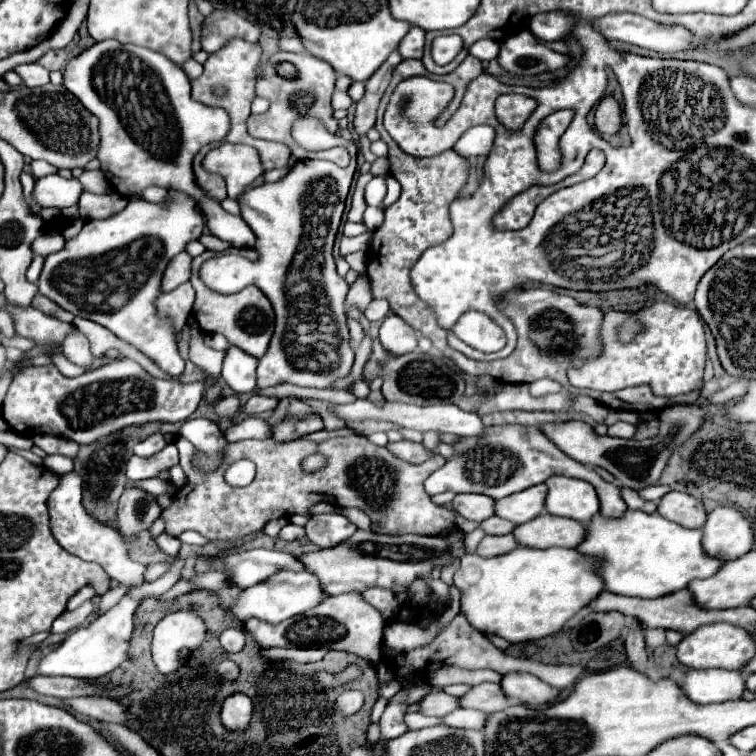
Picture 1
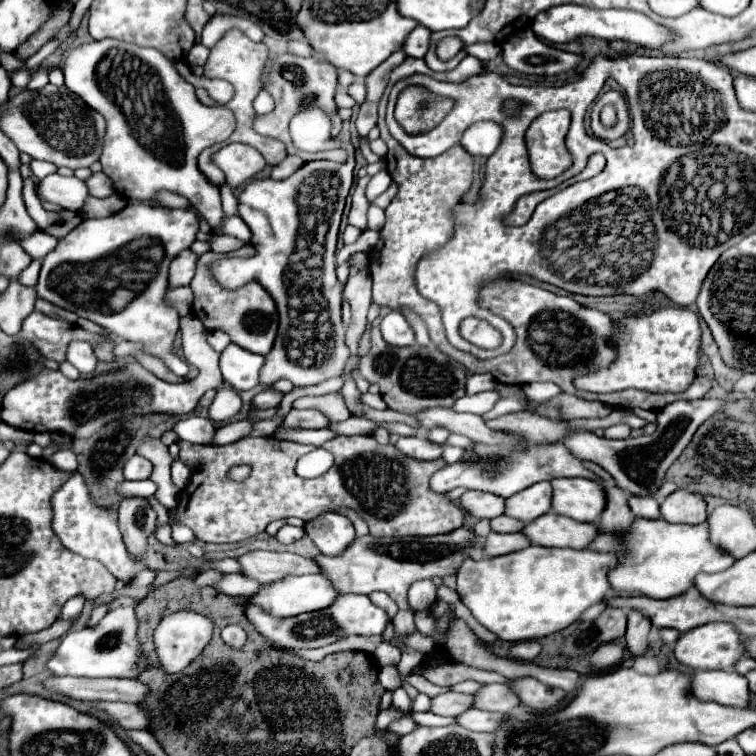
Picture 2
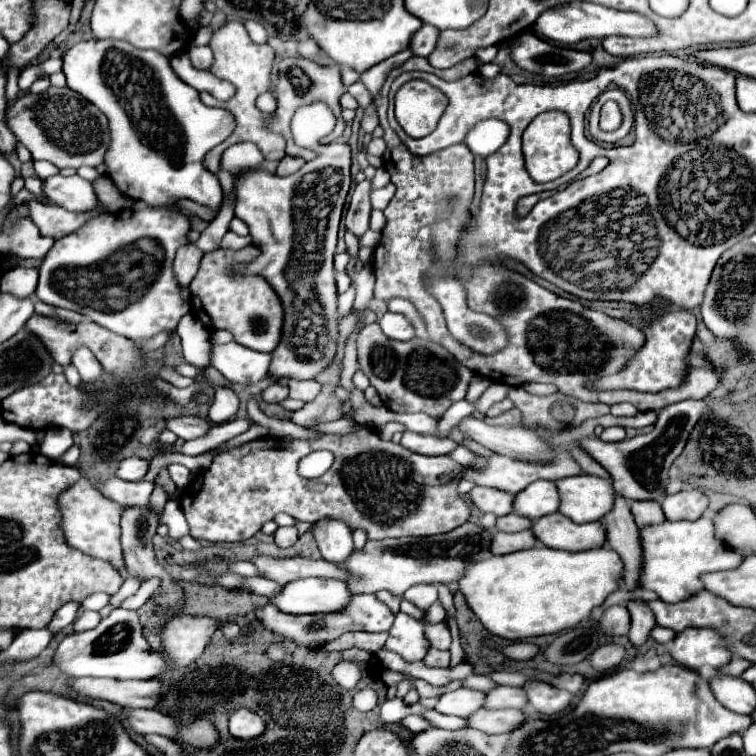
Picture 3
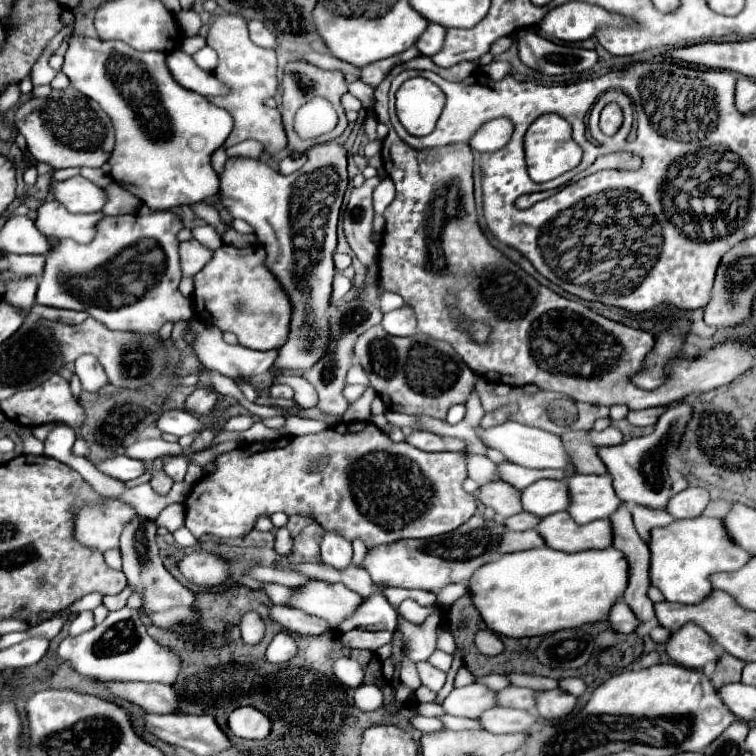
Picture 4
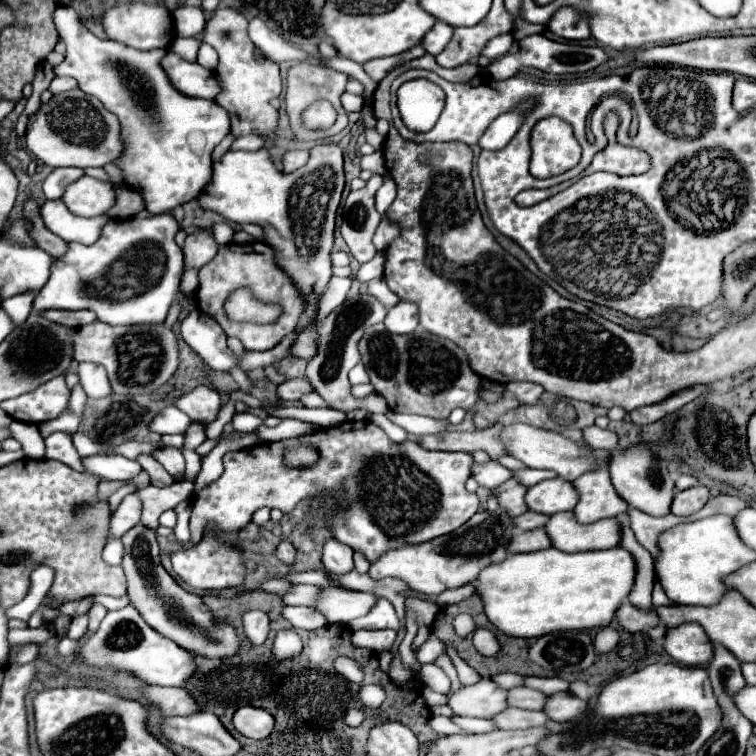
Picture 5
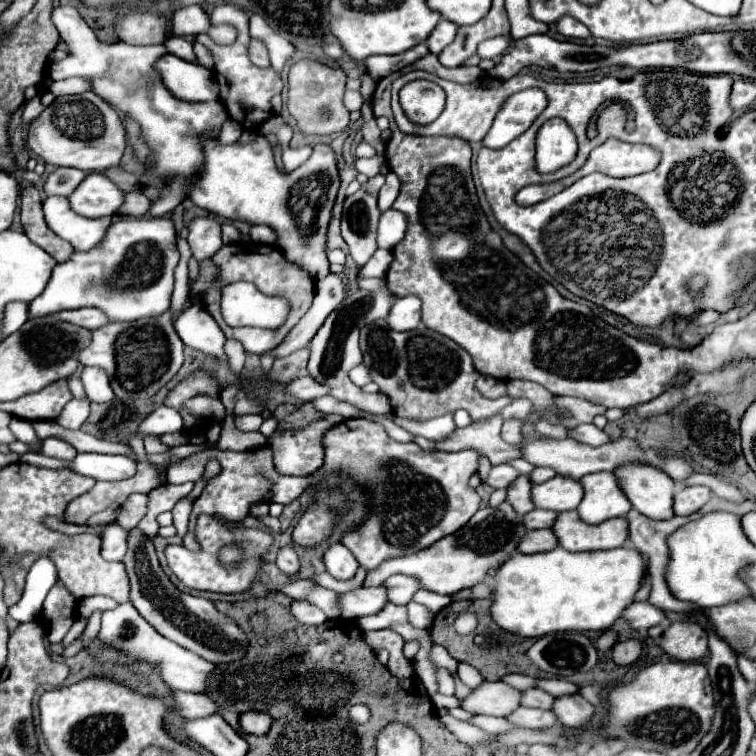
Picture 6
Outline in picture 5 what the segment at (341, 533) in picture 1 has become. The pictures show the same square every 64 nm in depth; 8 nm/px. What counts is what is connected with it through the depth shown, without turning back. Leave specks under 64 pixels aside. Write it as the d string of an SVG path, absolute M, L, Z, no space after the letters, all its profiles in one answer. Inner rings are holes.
M332 538L332 540L328 540L324 544L324 554L322 554L324 568L330 574L336 574L336 576L348 574L348 572L354 570L352 554L354 554L354 550L350 550L346 544L342 544L336 538Z

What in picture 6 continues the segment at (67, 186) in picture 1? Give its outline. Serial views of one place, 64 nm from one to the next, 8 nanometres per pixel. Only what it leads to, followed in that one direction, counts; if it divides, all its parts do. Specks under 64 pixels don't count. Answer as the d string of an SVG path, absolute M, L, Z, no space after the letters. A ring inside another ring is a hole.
M94 172L70 196L70 204L86 218L114 216L124 204L124 192L108 176Z

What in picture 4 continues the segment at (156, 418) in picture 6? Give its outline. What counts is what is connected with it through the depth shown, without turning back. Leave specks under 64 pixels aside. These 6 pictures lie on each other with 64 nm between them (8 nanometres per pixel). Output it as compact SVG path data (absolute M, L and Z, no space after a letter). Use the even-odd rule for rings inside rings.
M168 410L164 412L158 420L158 430L160 432L168 432L168 434L180 434L186 436L194 430L202 430L202 422L200 418L184 412L184 410Z

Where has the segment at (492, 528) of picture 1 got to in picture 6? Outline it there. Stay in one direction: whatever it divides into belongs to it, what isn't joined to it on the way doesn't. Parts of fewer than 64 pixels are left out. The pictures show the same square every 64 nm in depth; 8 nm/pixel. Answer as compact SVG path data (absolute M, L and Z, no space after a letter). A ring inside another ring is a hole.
M536 508L524 516L524 522L528 528L550 528L556 522L556 518L558 518L558 512L554 512L554 510Z

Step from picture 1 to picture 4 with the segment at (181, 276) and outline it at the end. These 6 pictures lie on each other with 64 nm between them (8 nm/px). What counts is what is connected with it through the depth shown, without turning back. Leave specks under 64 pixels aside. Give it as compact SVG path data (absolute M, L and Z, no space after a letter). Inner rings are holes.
M188 240L180 244L180 260L182 260L182 274L184 276L194 276L198 270L204 268L206 262L212 258L212 250L202 246L198 240Z

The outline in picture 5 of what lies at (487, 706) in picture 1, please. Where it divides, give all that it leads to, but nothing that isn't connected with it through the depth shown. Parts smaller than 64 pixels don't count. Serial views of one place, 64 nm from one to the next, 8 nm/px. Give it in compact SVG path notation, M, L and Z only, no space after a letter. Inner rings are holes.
M526 686L510 690L510 706L516 706L516 708L542 710L546 700L548 700L546 694L542 694L538 690L532 690L532 688L526 688Z

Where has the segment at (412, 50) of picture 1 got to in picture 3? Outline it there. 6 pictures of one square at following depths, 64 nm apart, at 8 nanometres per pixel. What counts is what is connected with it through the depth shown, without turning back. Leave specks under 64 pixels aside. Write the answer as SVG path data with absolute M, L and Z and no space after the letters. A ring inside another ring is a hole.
M424 24L422 30L418 30L418 34L414 34L414 46L410 46L410 48L414 50L416 56L430 56L432 50L436 48L438 34L440 34L440 30L436 26Z

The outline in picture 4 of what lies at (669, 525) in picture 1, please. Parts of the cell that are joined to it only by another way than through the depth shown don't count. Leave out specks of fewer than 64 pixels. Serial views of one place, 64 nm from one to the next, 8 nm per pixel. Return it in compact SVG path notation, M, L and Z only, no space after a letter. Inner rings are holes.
M692 518L676 520L670 526L654 530L650 542L652 562L650 562L650 580L652 586L660 588L668 602L696 604L712 594L710 576L716 572L740 570L752 554L740 548L728 534L722 518Z

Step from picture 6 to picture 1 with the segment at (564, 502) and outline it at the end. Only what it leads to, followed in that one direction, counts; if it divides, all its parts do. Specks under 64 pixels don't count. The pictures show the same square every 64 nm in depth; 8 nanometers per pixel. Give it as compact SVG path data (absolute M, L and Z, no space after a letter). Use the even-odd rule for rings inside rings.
M544 484L530 486L518 494L510 494L496 502L496 516L506 518L514 524L524 524L536 518L544 510L548 488Z

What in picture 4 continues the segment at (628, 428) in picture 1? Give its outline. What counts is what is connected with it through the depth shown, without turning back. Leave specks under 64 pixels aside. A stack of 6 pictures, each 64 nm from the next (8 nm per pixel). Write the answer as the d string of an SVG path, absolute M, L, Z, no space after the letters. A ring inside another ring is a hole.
M608 426L602 432L590 430L588 436L590 436L590 440L592 440L594 446L616 446L616 444L622 442L622 432L618 428L614 428L614 426Z

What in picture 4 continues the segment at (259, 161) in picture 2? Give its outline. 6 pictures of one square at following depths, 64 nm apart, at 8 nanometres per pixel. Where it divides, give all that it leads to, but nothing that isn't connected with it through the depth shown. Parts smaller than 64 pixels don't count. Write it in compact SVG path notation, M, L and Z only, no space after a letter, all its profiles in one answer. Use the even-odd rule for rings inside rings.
M244 140L244 142L238 142L234 146L228 146L226 154L228 156L248 156L248 158L258 158L262 154L264 146L262 142L258 140Z

